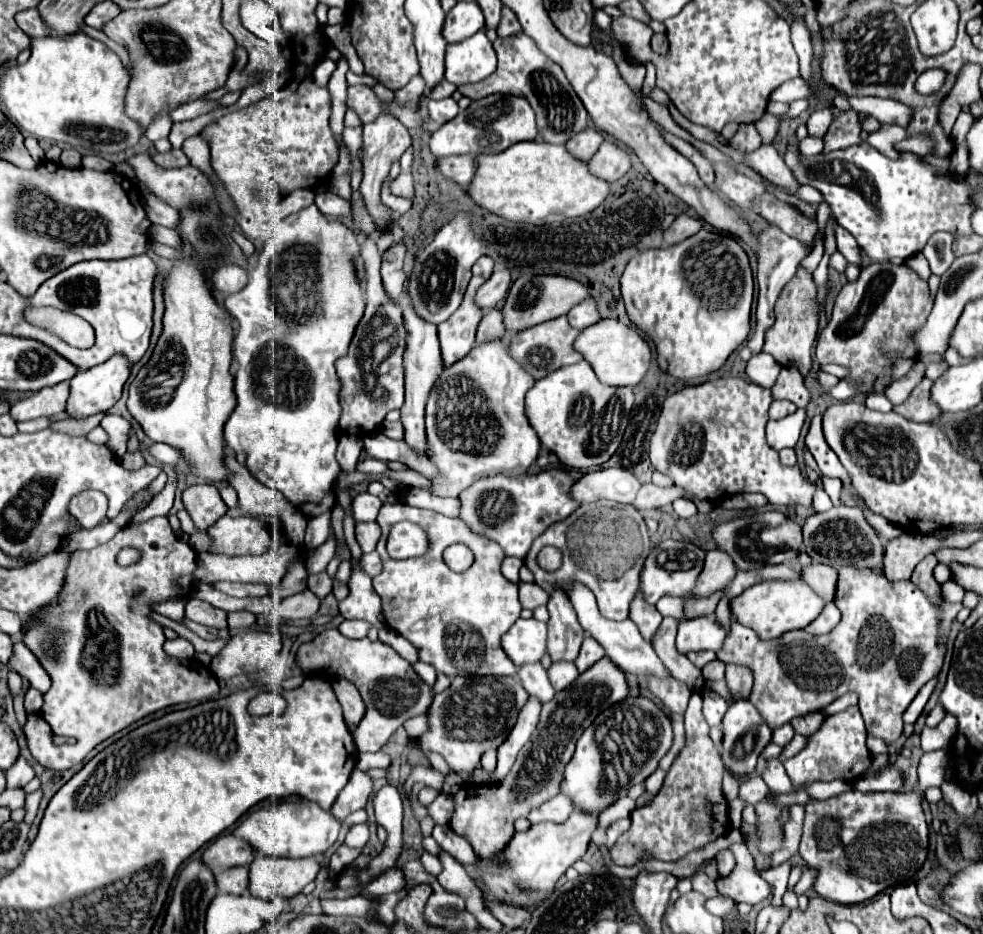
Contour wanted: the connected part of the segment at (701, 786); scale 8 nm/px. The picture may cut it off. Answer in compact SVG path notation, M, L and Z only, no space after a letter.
M693 693L685 711L685 747L673 761L669 777L665 777L653 805L631 813L629 831L625 831L617 839L617 845L613 845L609 851L613 863L633 867L643 853L649 853L661 861L677 861L689 851L701 849L715 841L729 829L727 801L721 793L721 777L725 767L721 763L721 753L709 739L709 725L701 713L701 701L701 695Z

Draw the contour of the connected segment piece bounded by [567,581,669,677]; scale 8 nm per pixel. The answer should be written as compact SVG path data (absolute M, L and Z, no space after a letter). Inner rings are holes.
M579 581L571 583L571 589L567 591L567 597L569 597L569 601L571 601L571 605L573 605L575 613L577 613L577 619L581 623L581 627L605 649L605 657L609 657L623 673L633 673L633 675L649 675L649 673L653 673L653 675L659 675L659 677L669 675L669 671L665 669L665 665L661 665L657 653L653 651L653 645L647 643L641 637L637 625L633 625L631 619L617 621L617 623L605 619L597 609L597 601L595 601L593 591L589 587L585 587L583 583L579 583Z

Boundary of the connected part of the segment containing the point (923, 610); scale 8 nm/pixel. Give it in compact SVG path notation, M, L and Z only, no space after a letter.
M857 567L839 569L835 605L841 609L843 617L839 625L827 635L809 635L801 629L787 631L775 639L761 639L753 629L731 619L731 631L717 651L717 659L721 659L723 663L743 663L753 669L755 685L749 699L753 701L753 705L757 705L757 709L763 713L773 729L789 723L793 717L819 711L847 691L853 691L859 695L859 709L863 713L867 733L871 737L883 739L885 743L893 743L903 733L903 711L915 699L919 689L929 679L939 675L947 651L951 623L955 621L963 605L941 601L941 605L935 607L913 581L889 581L877 569Z

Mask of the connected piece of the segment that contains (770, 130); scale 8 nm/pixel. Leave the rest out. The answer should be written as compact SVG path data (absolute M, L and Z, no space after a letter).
M765 113L757 123L755 123L755 127L757 127L757 131L763 135L763 143L765 143L765 135L777 135L777 131L779 131L779 127L781 127L781 119L777 117L777 115L773 115L773 113Z

